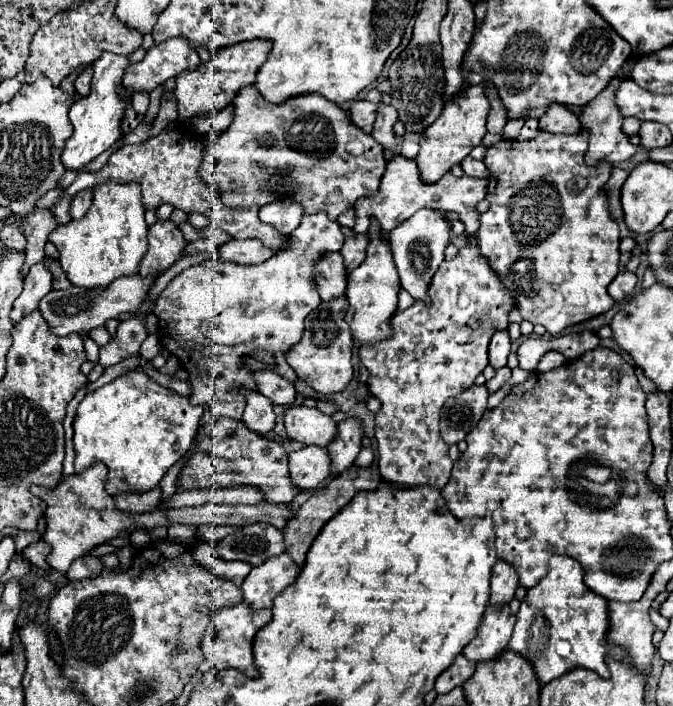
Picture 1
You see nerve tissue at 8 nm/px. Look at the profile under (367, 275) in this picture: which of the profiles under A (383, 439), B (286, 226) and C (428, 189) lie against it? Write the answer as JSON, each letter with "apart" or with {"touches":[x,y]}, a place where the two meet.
{"A":{"touches":[387,336]},"B":"apart","C":{"touches":[379,225]}}

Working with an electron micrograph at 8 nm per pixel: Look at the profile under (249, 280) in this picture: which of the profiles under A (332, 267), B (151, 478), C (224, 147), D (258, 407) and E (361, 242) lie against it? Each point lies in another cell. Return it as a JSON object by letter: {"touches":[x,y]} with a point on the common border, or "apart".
{"A":{"touches":[313,274]},"B":{"touches":[198,404]},"C":{"touches":[320,211]},"D":{"touches":[242,396]},"E":{"touches":[342,243]}}

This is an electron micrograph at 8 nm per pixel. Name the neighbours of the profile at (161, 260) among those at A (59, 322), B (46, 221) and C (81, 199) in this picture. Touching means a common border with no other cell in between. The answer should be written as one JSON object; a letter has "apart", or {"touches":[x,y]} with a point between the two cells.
{"A":{"touches":[147,274]},"B":"apart","C":"apart"}

